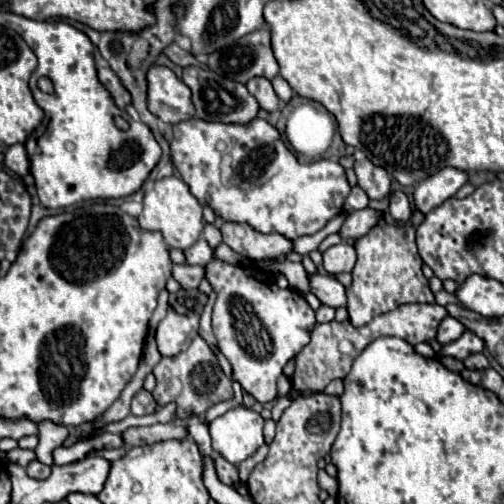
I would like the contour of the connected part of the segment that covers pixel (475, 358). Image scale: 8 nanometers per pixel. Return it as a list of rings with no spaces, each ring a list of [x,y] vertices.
[[[471,354],[467,360],[463,360],[463,364],[469,370],[485,370],[485,368],[489,368],[489,360],[485,358],[485,354]]]

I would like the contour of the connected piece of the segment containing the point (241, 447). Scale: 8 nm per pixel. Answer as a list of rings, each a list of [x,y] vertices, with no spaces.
[[[233,408],[209,424],[213,450],[225,460],[241,464],[263,444],[263,418],[251,408]]]

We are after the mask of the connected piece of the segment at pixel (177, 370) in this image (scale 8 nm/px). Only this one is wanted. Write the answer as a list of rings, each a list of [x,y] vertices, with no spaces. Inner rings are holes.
[[[195,336],[191,346],[179,352],[177,356],[161,358],[161,362],[153,368],[153,374],[157,378],[157,386],[153,390],[157,404],[165,406],[167,402],[177,402],[179,406],[175,414],[177,420],[183,420],[189,414],[205,414],[205,410],[211,408],[213,404],[233,396],[231,380],[223,374],[215,352],[209,348],[209,344],[201,336]]]

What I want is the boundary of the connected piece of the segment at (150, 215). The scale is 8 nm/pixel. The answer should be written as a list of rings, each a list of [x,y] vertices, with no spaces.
[[[177,176],[161,178],[161,180],[155,182],[155,186],[151,190],[145,192],[143,212],[139,216],[139,224],[145,230],[161,232],[167,246],[185,250],[185,248],[193,246],[197,242],[197,238],[201,236],[201,232],[203,232],[201,204],[199,204],[199,200],[195,200],[189,186],[181,178],[177,178]]]

